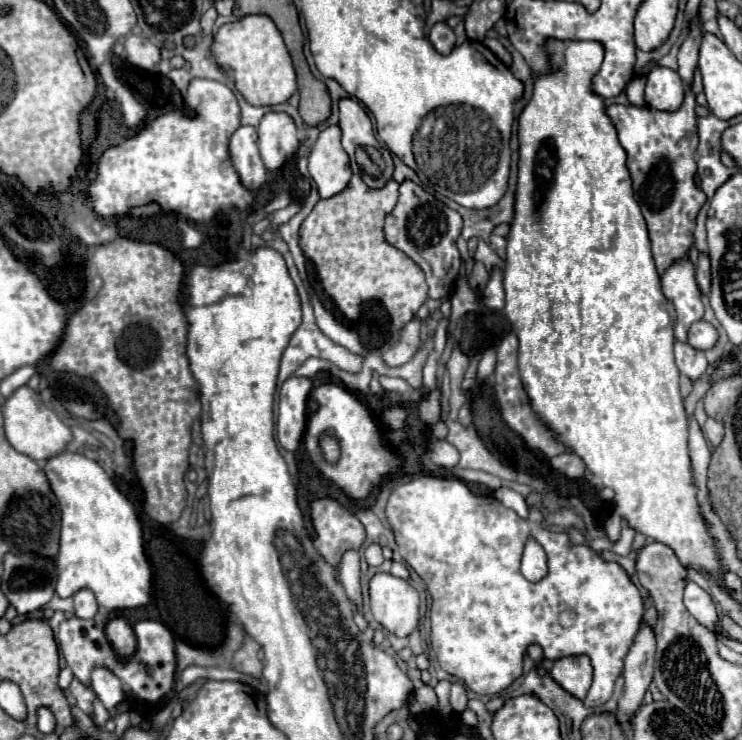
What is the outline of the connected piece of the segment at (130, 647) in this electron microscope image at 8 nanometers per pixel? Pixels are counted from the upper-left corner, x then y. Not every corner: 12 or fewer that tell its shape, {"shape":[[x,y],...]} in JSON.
{"shape":[[126,617],[110,619],[106,635],[116,653],[132,657],[136,635]]}

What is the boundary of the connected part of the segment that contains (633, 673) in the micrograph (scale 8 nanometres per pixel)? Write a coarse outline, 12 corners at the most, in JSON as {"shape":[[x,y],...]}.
{"shape":[[642,621],[624,661],[616,717],[630,723],[652,683],[656,637]]}

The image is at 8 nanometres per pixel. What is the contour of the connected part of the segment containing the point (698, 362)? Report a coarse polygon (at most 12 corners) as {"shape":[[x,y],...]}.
{"shape":[[674,341],[676,365],[698,381],[708,361],[704,351]]}

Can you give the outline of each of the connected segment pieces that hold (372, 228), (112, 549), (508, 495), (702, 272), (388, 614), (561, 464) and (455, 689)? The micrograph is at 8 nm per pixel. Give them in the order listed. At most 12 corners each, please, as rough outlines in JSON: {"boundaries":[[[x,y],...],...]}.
{"boundaries":[[[354,173],[302,223],[300,247],[350,321],[376,299],[398,329],[428,297],[388,245],[398,183]],[[62,451],[56,593],[150,601],[138,515],[106,471]],[[510,487],[494,491],[500,503],[528,517],[528,505],[520,493]],[[700,253],[696,281],[704,295],[710,295],[710,261]],[[390,573],[370,579],[374,619],[408,637],[418,627],[420,597]],[[570,451],[552,457],[550,465],[568,479],[580,481],[584,461]],[[452,683],[452,709],[462,713],[468,697],[460,683]]]}

